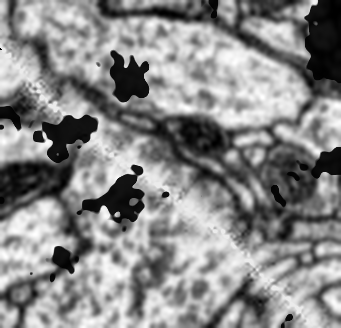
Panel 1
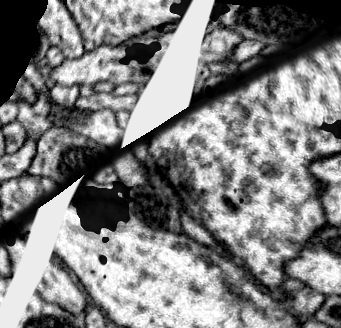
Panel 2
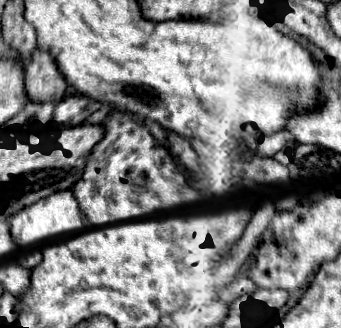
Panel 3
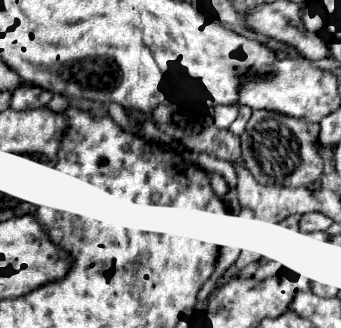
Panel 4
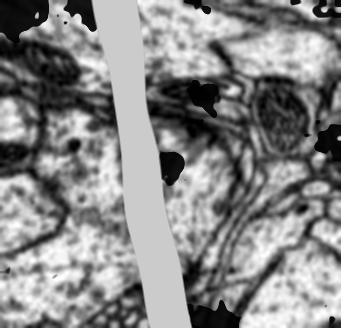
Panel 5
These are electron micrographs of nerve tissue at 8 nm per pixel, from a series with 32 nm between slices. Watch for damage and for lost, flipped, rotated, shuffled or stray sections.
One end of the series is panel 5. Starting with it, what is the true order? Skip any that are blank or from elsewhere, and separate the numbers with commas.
5, 4, 3, 2, 1

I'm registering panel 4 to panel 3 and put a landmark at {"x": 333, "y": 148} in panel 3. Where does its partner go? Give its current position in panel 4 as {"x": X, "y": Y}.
{"x": 286, "y": 114}

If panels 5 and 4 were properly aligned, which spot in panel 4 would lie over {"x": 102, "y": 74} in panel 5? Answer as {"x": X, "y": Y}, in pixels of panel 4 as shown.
{"x": 145, "y": 80}

